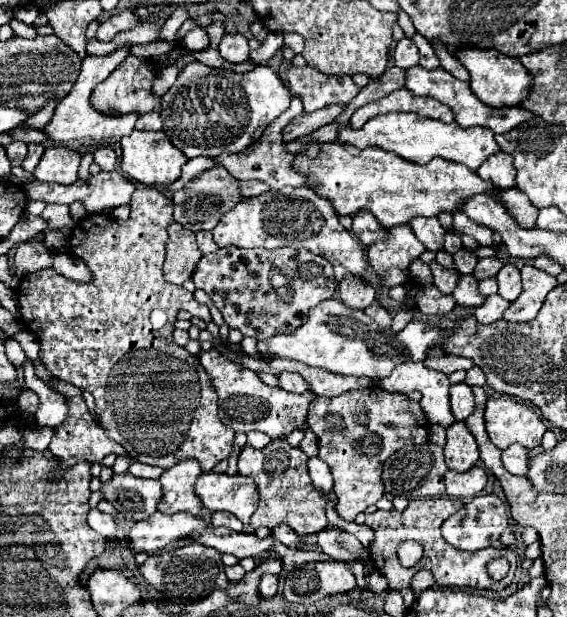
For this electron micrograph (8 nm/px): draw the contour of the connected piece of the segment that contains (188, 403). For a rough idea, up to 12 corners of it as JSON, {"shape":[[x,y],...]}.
{"shape":[[172,198],[90,214],[92,280],[22,278],[40,362],[134,460],[206,472],[218,396],[172,340],[210,310],[164,280]]}

